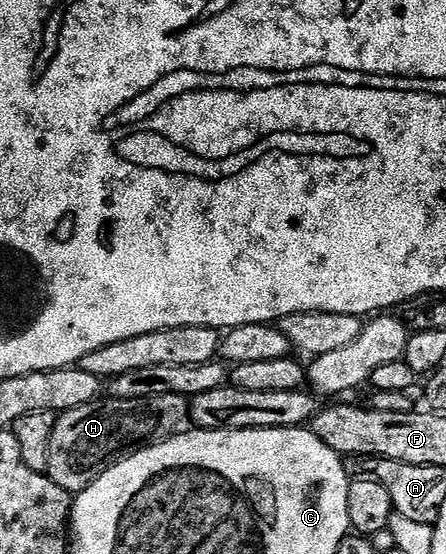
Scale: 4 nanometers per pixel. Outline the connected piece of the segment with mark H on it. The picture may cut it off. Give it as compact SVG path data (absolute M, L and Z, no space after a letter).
M153 394L153 398L128 400L100 398L58 413L53 439L49 441L49 466L45 475L66 492L78 494L117 462L192 428L191 401L185 396Z

